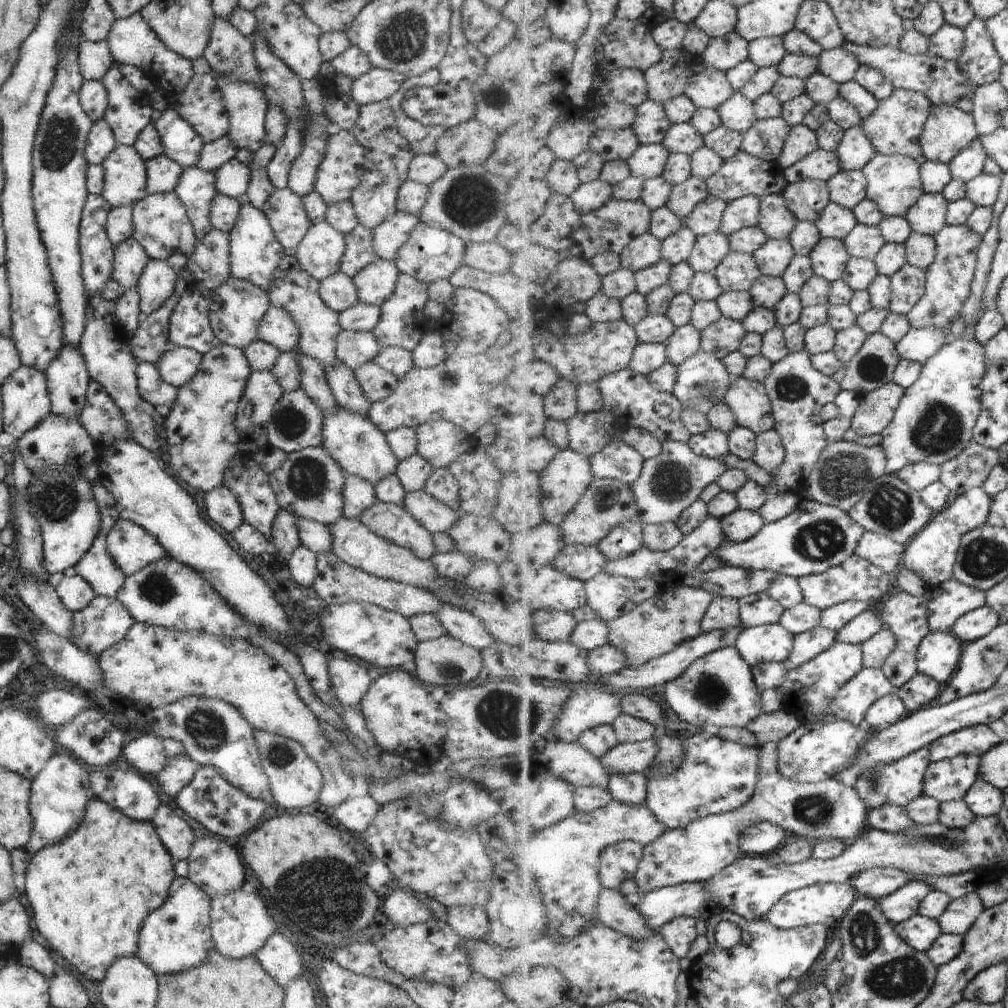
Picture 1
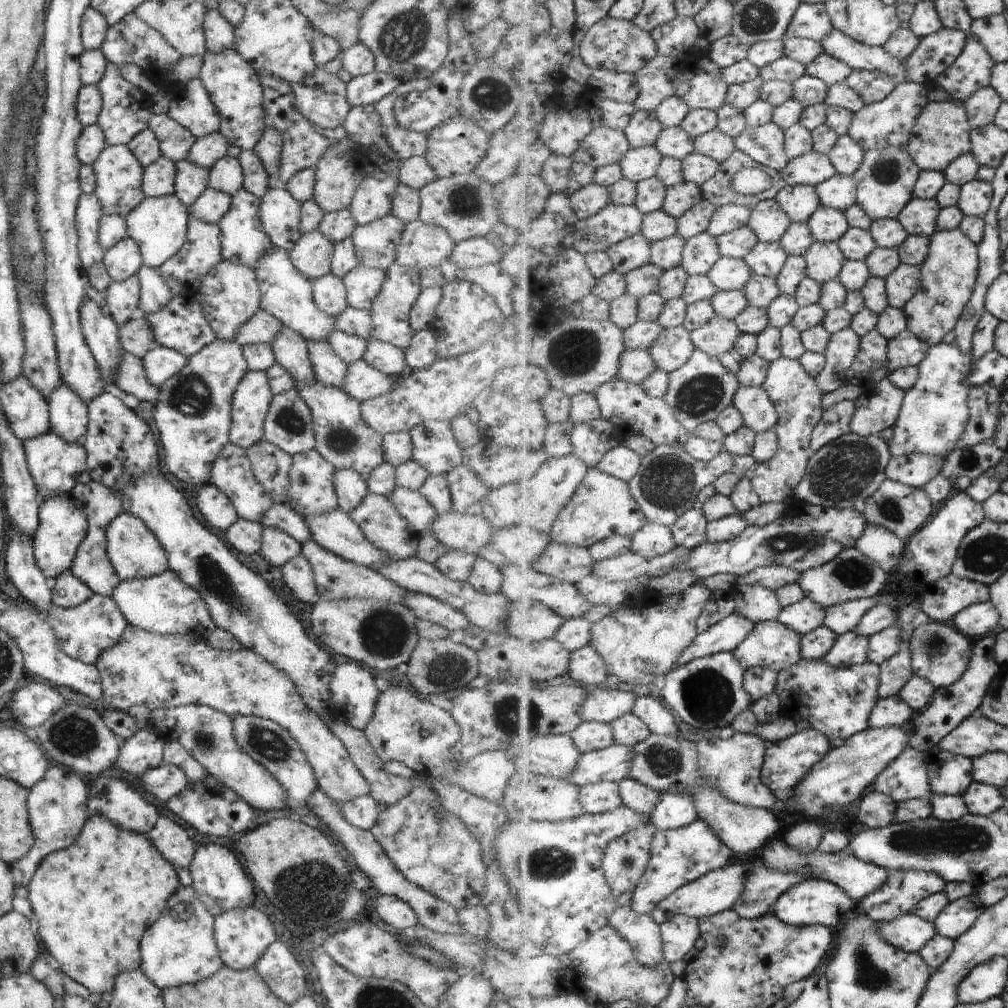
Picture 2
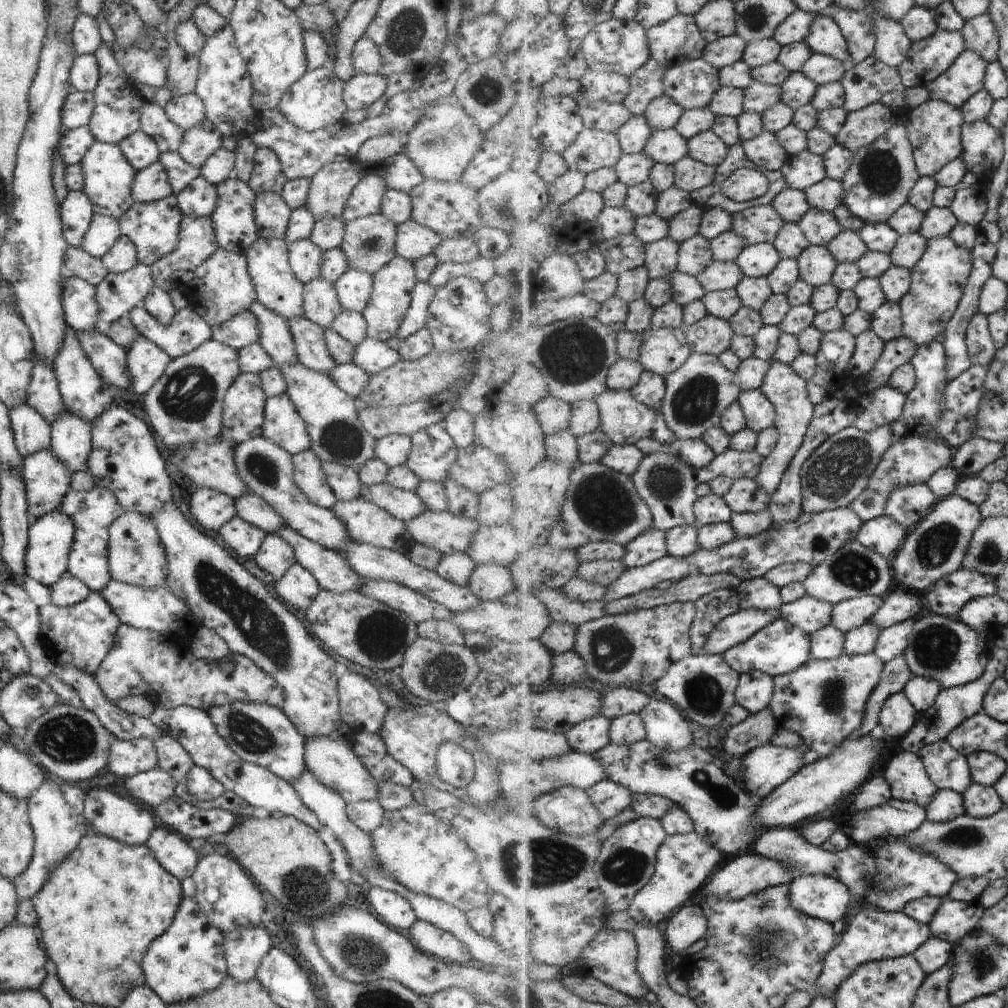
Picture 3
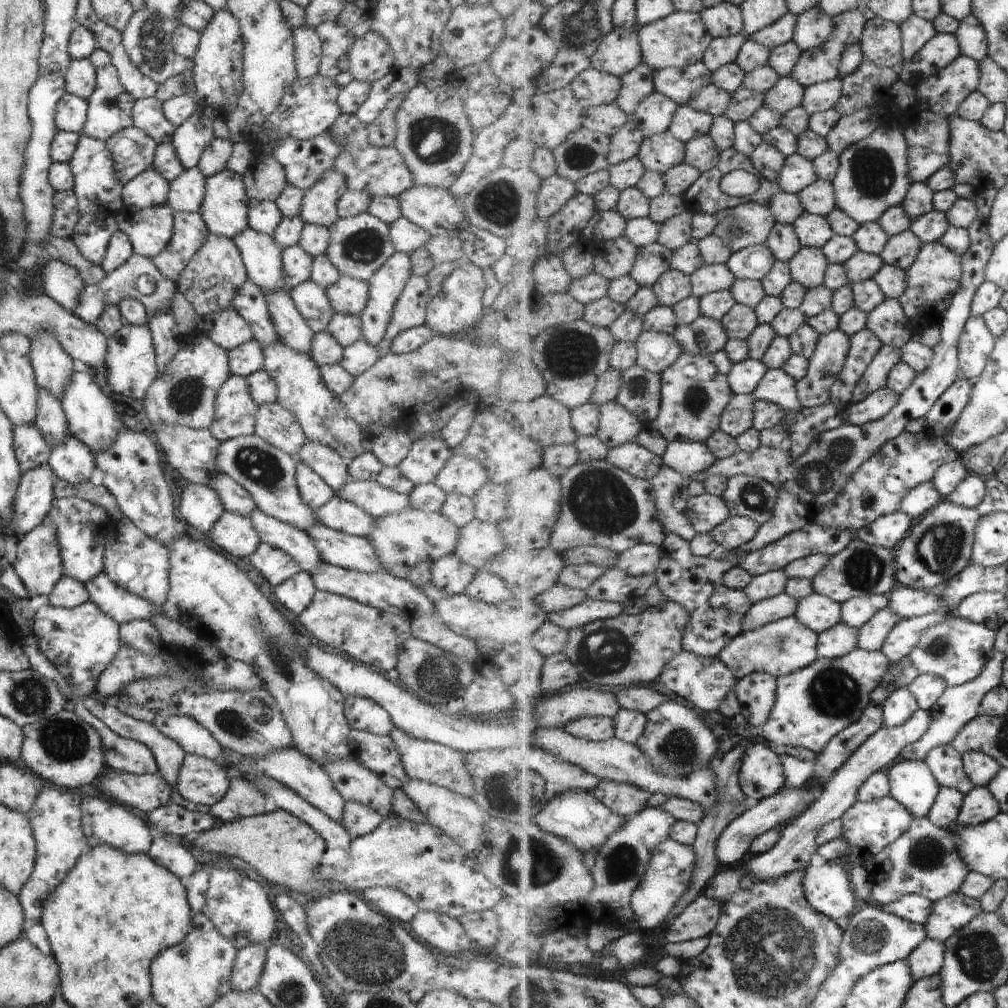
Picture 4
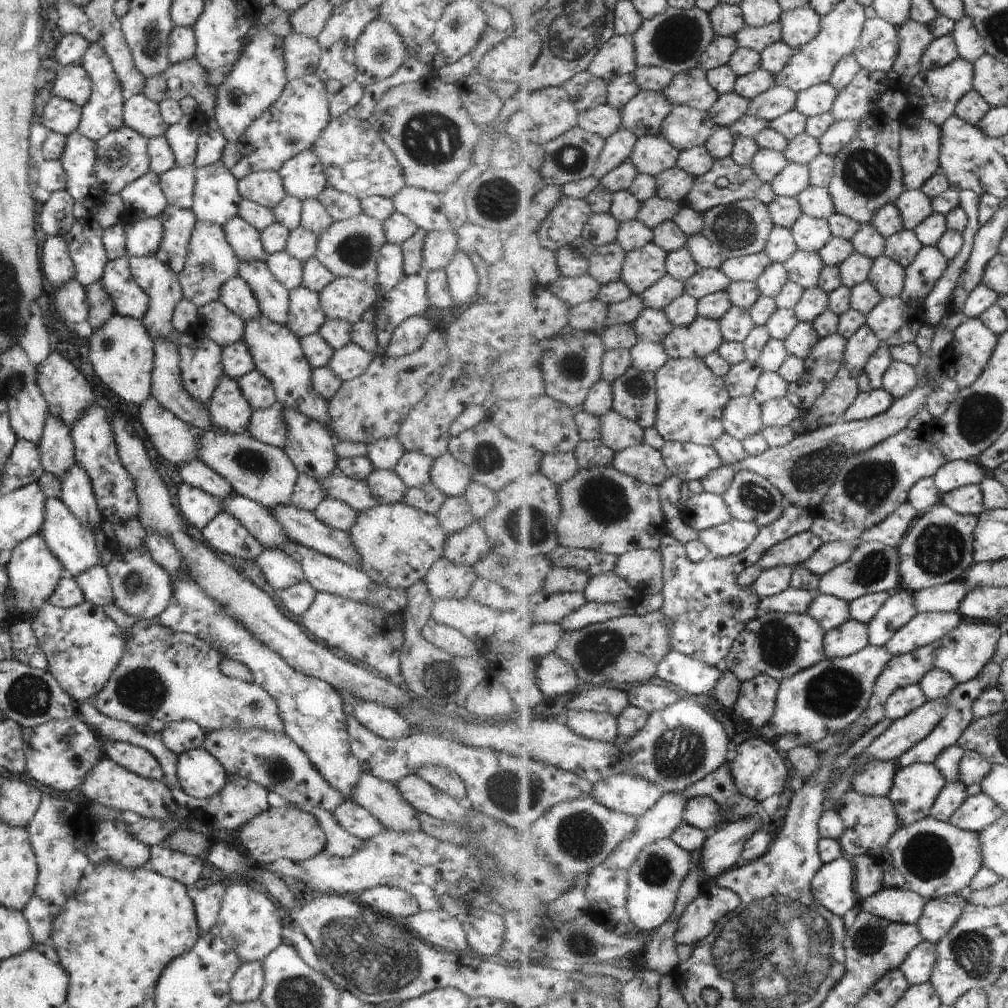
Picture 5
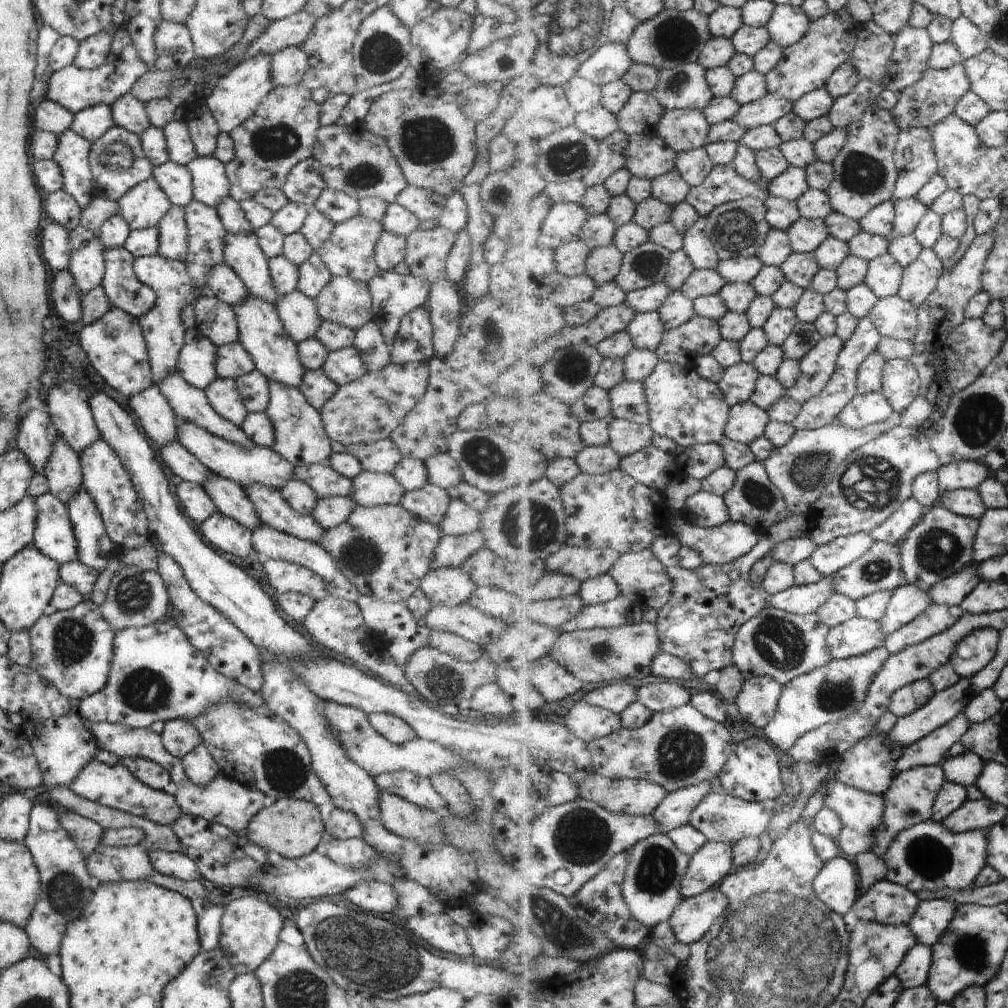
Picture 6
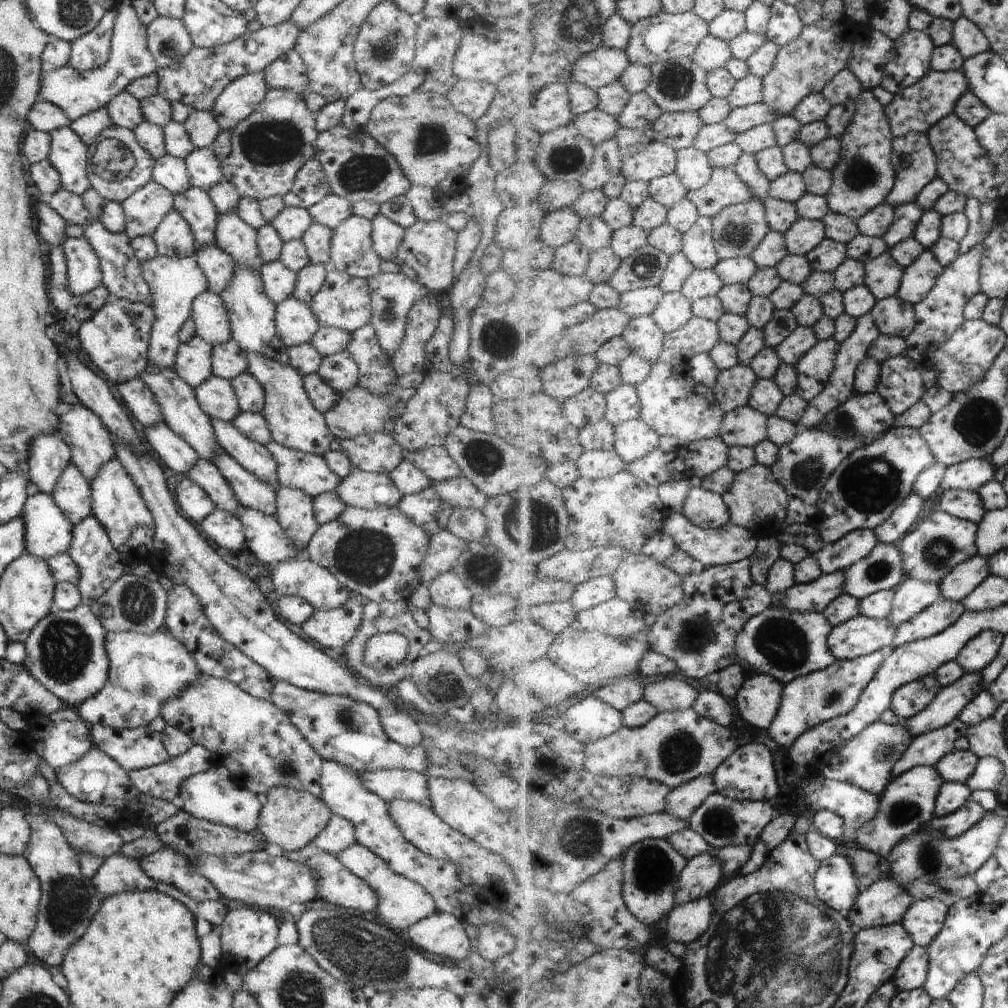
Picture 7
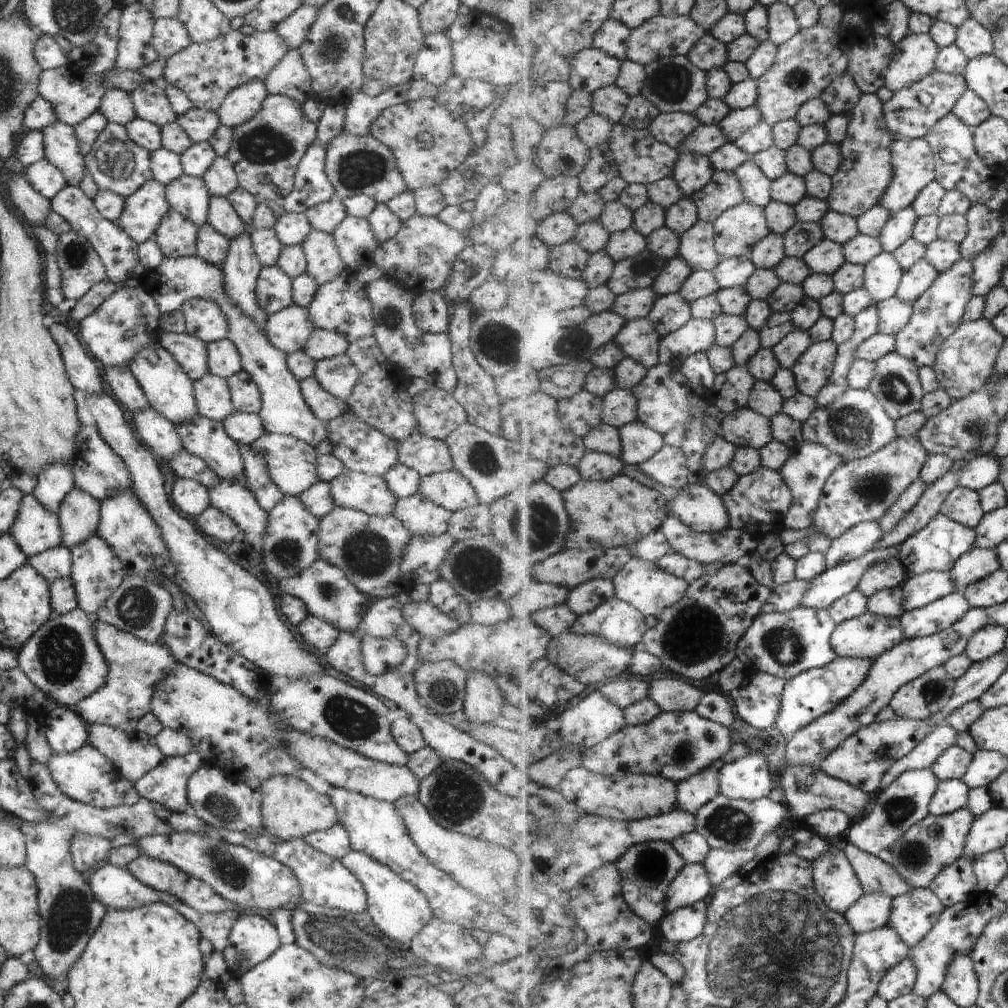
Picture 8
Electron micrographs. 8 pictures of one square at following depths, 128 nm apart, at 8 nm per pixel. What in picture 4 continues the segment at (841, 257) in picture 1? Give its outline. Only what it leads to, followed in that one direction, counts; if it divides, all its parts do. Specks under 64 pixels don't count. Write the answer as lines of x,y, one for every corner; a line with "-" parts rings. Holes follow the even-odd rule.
802,247
789,262
793,281
815,289
825,282
830,262
822,248

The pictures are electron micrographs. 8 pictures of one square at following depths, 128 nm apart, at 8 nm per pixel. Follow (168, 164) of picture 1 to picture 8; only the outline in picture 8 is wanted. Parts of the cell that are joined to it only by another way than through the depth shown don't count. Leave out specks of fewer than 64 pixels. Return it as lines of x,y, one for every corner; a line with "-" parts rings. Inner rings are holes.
151,179
124,198
123,210
115,223
138,245
151,238
169,209
164,185

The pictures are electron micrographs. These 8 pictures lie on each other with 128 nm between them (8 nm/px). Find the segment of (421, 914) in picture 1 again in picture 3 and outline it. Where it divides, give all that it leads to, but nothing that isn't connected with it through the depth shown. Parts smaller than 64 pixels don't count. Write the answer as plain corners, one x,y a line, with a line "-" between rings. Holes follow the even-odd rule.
370,887
367,892
367,901
376,917
387,927
408,930
416,922
408,903
391,892

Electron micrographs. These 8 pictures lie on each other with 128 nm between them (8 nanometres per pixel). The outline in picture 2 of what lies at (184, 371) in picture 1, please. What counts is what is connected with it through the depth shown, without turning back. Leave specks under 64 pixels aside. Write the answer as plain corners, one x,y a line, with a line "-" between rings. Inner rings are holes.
154,345
141,360
147,381
158,388
169,377
178,374
188,358
175,350

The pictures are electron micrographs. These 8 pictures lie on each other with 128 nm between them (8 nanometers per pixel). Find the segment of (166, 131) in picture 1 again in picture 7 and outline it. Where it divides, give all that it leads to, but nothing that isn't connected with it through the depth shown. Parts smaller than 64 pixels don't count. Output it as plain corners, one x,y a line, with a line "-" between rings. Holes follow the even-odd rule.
125,91
110,98
105,110
113,125
130,131
144,121
139,110
139,101

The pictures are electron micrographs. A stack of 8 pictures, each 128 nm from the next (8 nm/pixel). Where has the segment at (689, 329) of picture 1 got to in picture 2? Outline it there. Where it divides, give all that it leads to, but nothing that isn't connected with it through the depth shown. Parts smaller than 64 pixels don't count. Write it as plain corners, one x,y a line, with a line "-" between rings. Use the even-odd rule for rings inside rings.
682,325
664,329
660,338
649,350
658,369
671,374
685,366
697,349
691,341
691,331

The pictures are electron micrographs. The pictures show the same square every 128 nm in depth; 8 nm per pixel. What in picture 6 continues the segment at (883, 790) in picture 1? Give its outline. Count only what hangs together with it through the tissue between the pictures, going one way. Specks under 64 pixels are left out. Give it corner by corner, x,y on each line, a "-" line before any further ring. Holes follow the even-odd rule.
942,765
916,766
908,771
898,772
888,793
884,795
886,802
884,826
876,832
877,843
872,850
880,855
885,854
898,834
913,825
931,819
935,802
945,781

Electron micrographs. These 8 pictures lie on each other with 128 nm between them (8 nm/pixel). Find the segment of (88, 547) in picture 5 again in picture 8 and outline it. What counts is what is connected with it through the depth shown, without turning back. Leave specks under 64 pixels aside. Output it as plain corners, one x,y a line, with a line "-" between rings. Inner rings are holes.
23,495
8,533
27,557
61,543
57,514
49,512
33,495

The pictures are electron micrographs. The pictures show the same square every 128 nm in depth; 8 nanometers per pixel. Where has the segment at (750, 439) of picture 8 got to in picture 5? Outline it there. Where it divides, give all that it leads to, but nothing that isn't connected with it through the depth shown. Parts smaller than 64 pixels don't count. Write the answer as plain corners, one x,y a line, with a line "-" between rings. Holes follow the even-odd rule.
754,396
732,398
724,412
727,433
743,442
764,429
761,404

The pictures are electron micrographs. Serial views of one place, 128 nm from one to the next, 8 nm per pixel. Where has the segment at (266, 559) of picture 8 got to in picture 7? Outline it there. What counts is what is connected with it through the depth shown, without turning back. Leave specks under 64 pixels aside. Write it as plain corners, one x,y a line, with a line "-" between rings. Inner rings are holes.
280,486
275,496
273,518
285,532
289,542
293,542
295,548
302,553
318,526
313,518
311,502
312,497
295,488

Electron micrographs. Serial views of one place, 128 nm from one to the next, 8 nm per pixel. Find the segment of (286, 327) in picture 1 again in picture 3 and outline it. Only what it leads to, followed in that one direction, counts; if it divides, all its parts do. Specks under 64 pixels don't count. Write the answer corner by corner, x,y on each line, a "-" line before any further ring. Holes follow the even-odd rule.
249,312
235,314
233,318
221,322
219,326
211,326
211,340
225,344
233,350
257,343
260,338
260,330
257,330
257,320

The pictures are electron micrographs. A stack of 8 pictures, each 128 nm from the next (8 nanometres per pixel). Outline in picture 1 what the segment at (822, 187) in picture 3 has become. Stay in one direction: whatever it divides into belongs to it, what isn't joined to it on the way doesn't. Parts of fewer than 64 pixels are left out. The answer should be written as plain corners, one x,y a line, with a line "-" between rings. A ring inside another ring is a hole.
842,169
837,176
827,181
831,202
855,210
868,197
868,178
862,170

